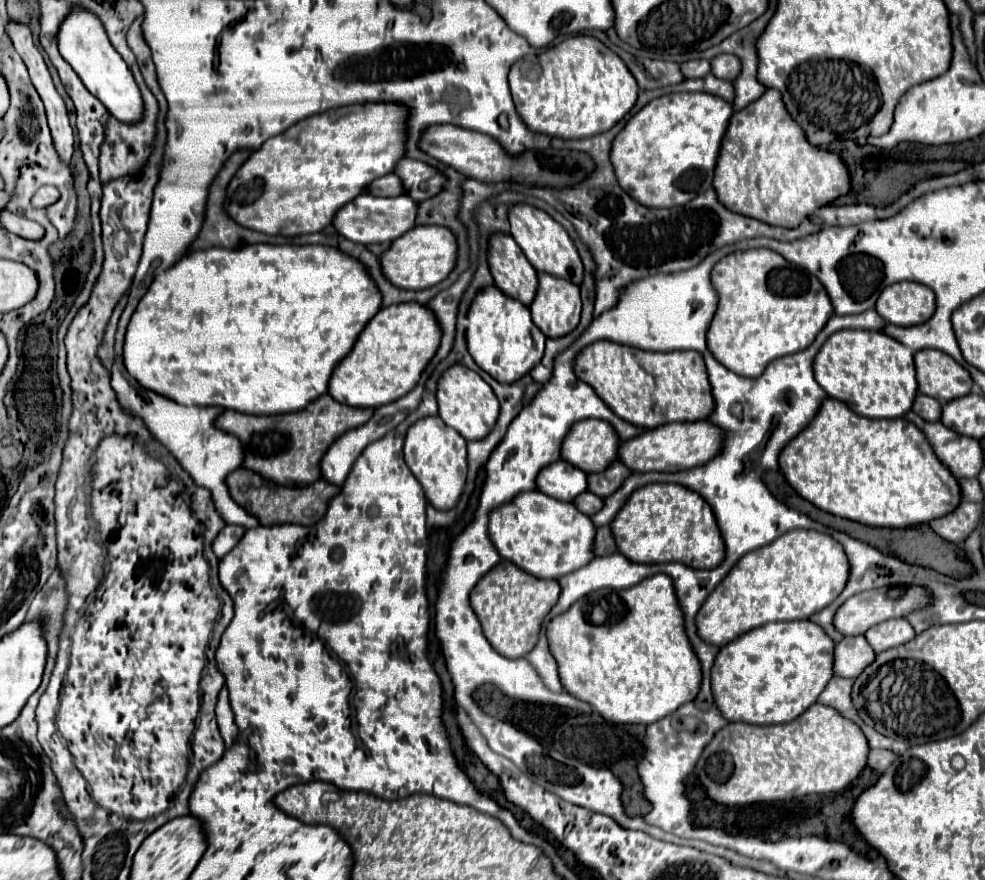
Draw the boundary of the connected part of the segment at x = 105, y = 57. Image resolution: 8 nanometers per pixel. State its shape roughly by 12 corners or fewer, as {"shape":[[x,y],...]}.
{"shape":[[93,11],[59,25],[61,57],[119,121],[143,101]]}

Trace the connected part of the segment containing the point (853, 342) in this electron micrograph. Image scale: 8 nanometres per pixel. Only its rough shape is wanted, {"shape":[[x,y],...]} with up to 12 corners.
{"shape":[[881,331],[833,333],[815,381],[869,419],[903,417],[913,351]]}

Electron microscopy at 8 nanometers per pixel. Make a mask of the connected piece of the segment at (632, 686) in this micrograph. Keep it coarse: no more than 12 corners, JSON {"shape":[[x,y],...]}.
{"shape":[[663,573],[547,623],[563,689],[605,721],[693,701],[701,665]]}

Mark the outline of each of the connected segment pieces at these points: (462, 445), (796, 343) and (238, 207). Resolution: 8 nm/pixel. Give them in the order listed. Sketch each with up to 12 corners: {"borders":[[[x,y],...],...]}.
{"borders":[[[427,415],[405,435],[405,461],[435,509],[459,501],[467,441]],[[771,249],[725,255],[707,347],[741,377],[809,347],[833,315]],[[407,109],[325,111],[267,139],[223,209],[325,229],[405,149]]]}

